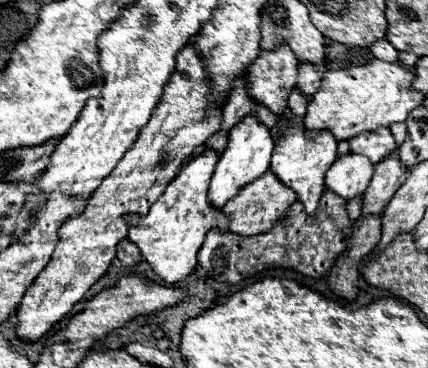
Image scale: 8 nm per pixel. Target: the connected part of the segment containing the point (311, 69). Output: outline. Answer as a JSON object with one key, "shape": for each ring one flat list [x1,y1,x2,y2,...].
{"shape":[[298,63,298,89,310,99,320,87,322,73,312,63]]}

